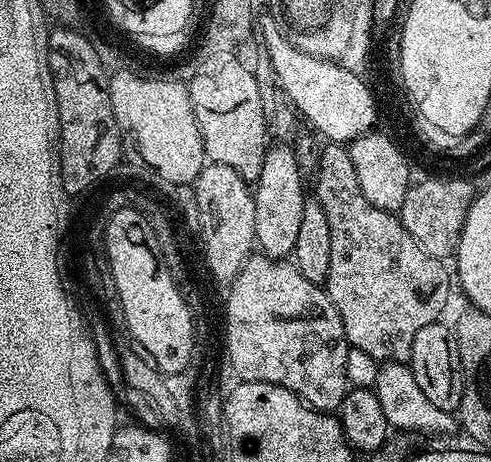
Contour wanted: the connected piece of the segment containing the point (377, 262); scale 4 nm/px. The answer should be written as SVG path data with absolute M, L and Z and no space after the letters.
M325 143L322 146L317 157L317 168L315 170L317 178L314 179L313 185L311 181L311 193L319 203L319 207L323 207L323 215L327 215L327 224L331 227L331 267L329 268L329 277L323 283L324 288L328 292L335 311L339 311L339 319L343 319L345 337L356 352L358 349L359 352L366 353L369 357L374 357L377 363L386 361L408 362L411 355L411 343L415 339L415 334L421 328L434 324L440 318L444 305L451 300L451 292L449 293L450 270L449 273L445 270L446 262L442 258L432 257L421 250L419 243L415 243L415 239L411 239L411 235L403 227L403 223L397 213L388 213L371 203L367 203L367 195L363 195L363 191L359 187L359 175L355 175L355 163L351 163L351 155L345 145L341 143Z

